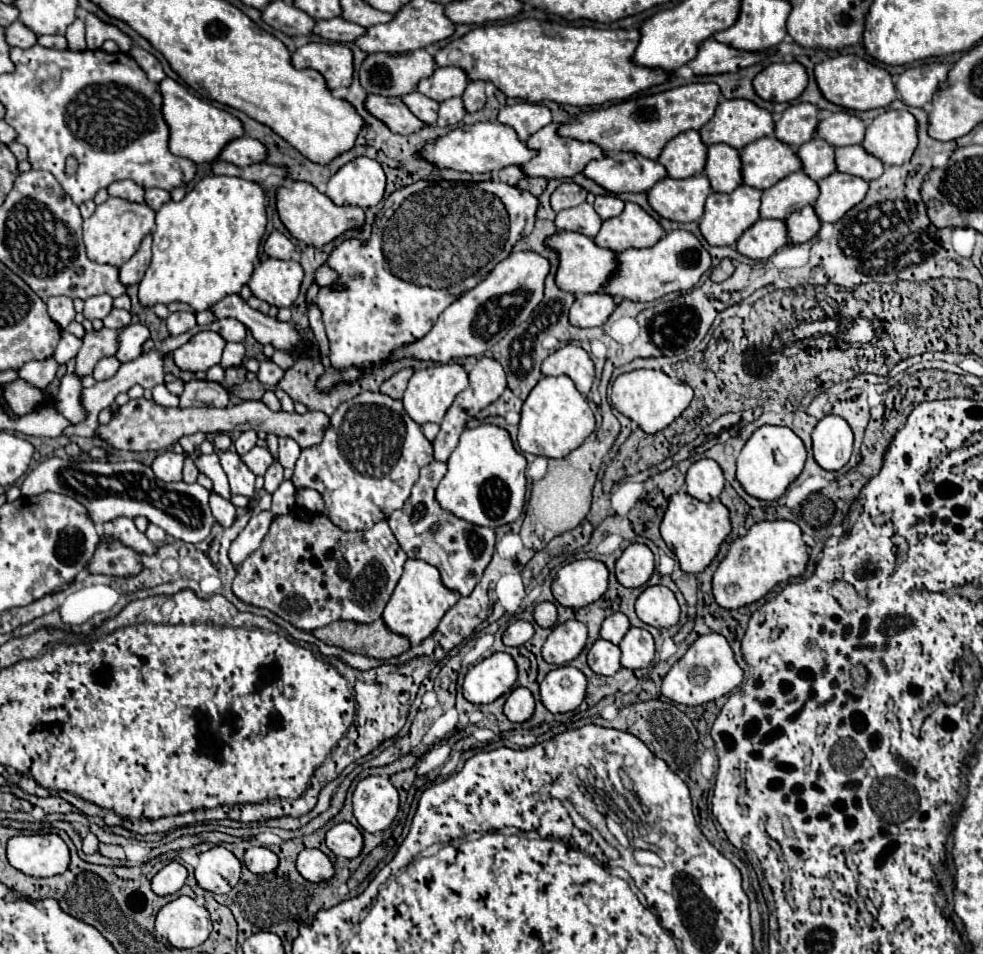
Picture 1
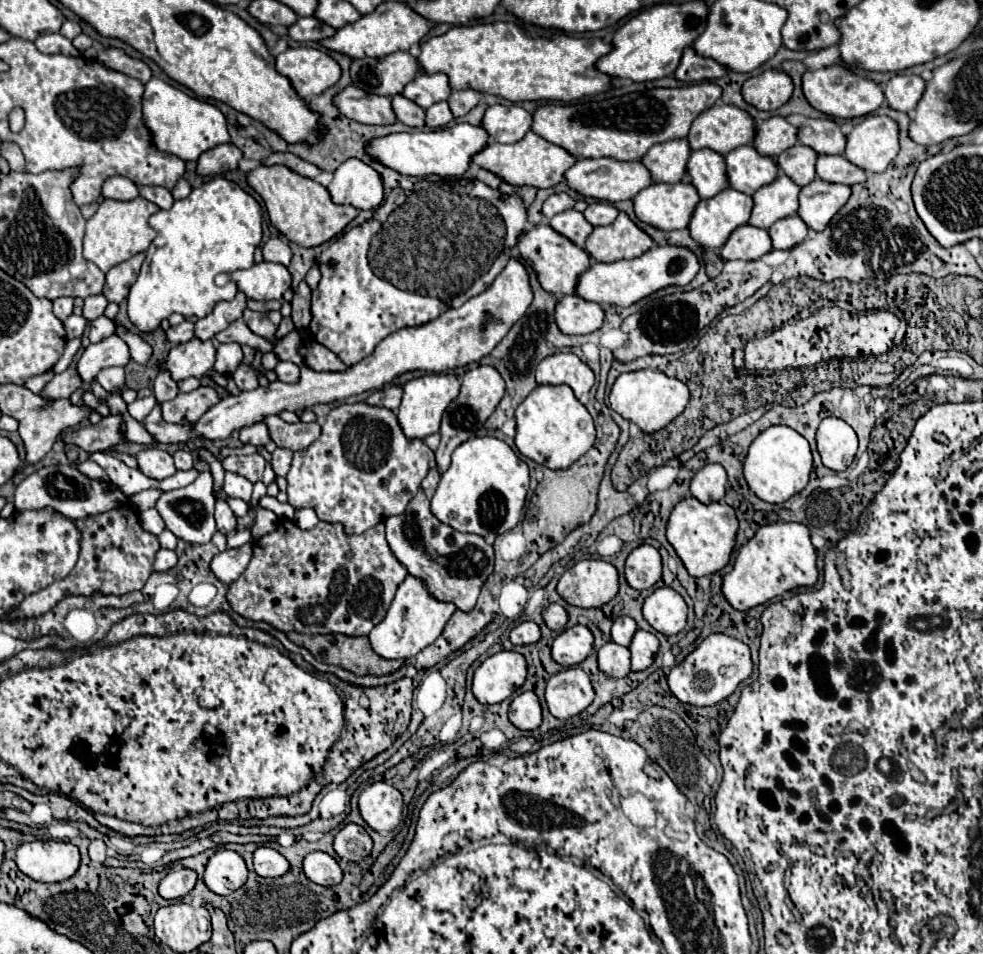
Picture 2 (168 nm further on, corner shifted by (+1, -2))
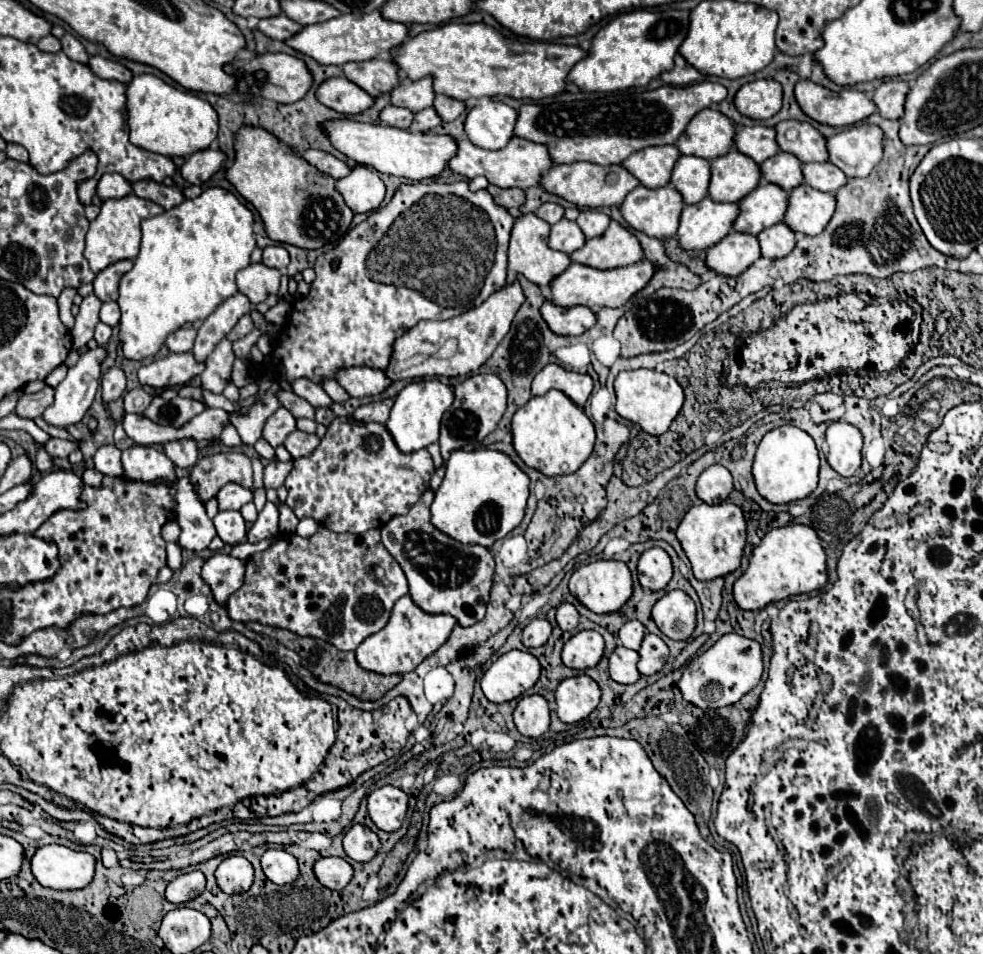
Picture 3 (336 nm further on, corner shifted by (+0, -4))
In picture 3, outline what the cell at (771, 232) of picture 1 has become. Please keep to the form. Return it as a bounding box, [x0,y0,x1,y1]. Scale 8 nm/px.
[706,230,760,276]

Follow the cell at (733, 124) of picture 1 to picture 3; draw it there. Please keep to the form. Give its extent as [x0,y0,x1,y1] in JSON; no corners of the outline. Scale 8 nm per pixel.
[676,108,736,160]

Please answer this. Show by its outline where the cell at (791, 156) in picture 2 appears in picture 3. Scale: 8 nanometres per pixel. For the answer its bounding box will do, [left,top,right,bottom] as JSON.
[760,152,804,192]

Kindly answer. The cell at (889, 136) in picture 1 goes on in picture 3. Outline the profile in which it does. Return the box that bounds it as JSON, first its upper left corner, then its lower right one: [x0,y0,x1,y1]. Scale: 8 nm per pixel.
[828,124,884,178]

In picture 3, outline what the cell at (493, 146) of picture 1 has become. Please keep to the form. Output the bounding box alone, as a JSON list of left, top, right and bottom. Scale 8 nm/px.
[324,120,458,180]

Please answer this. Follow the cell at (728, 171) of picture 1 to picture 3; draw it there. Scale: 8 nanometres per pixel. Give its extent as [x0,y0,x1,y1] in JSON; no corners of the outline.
[670,156,710,204]

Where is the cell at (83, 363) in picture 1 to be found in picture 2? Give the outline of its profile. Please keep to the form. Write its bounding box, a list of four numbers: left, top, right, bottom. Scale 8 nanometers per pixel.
[39,366,81,402]

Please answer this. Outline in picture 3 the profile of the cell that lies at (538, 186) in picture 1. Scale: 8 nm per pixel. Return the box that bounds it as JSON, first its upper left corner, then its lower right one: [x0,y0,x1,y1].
[488,186,526,208]

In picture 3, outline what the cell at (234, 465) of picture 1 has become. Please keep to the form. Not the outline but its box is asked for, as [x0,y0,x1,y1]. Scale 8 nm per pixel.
[216,484,252,510]

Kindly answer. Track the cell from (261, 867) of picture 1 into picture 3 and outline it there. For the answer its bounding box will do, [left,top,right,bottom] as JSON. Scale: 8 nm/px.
[262,850,298,884]

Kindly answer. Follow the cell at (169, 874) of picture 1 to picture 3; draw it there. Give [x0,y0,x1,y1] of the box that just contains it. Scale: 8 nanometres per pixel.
[166,870,206,904]

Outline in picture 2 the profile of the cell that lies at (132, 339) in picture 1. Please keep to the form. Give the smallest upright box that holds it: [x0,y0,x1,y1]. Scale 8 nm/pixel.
[75,336,129,384]

